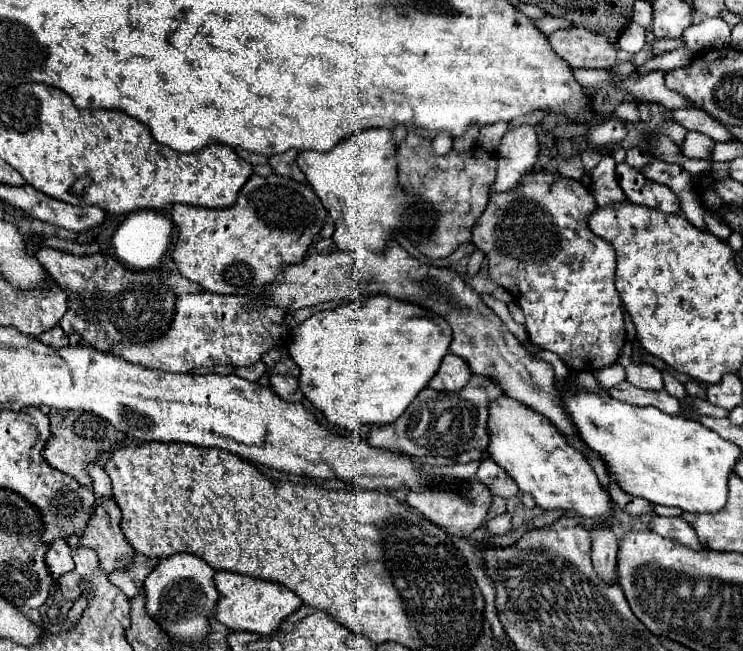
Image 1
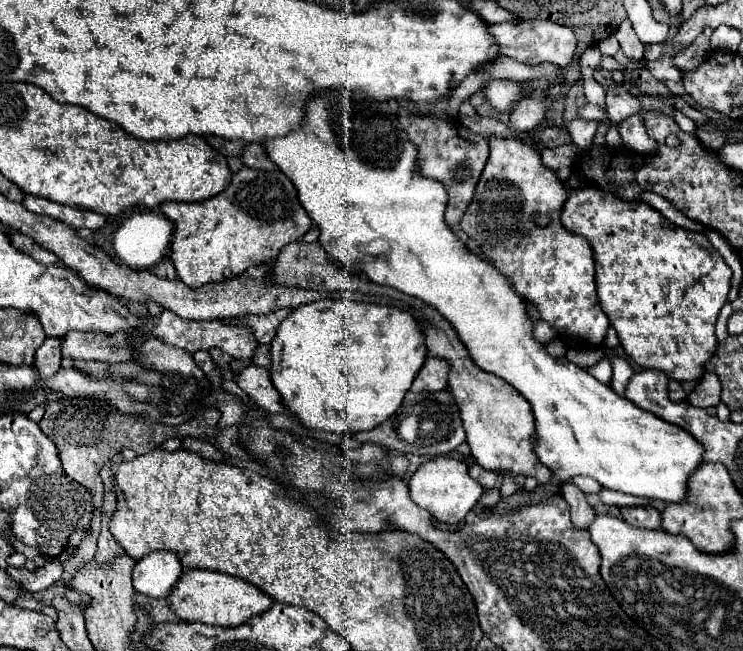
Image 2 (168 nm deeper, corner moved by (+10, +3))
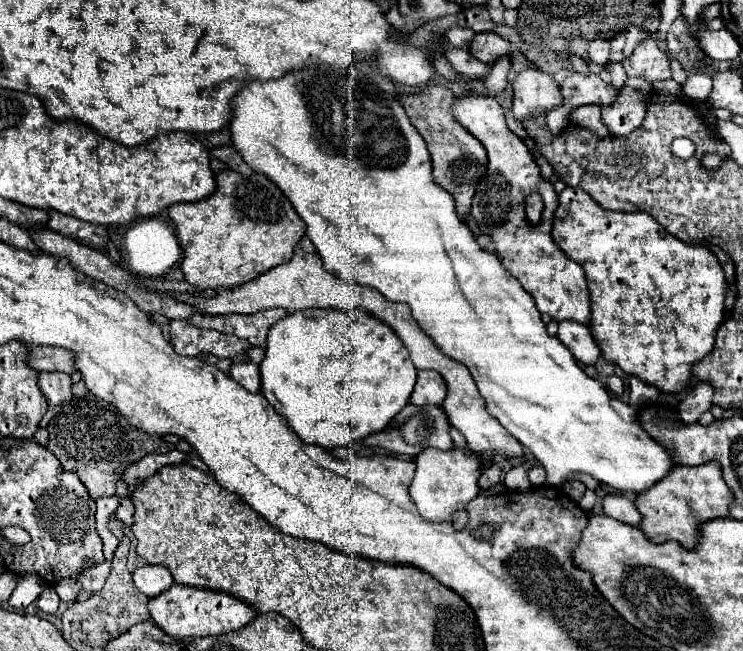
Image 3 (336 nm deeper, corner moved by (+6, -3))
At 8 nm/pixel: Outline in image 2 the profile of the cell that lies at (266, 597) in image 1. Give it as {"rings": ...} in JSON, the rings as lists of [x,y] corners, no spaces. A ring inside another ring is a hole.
{"rings":[[[184,570],[170,594],[166,596],[168,608],[184,622],[202,622],[208,626],[236,628],[248,622],[254,614],[262,614],[272,606],[272,600],[264,596],[256,586],[222,572],[206,570]]]}

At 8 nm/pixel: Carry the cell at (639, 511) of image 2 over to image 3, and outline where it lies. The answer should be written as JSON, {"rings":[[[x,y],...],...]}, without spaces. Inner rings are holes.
{"rings":[[[610,494],[604,498],[604,512],[614,520],[620,520],[632,526],[640,526],[642,522],[642,514],[638,512],[636,504],[620,494]]]}

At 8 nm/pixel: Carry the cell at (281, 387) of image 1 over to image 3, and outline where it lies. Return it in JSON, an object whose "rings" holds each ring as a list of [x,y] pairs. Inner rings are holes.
{"rings":[[[248,362],[248,364],[232,364],[230,368],[232,380],[236,380],[242,388],[246,388],[248,392],[260,394],[260,372],[258,372],[258,364]]]}

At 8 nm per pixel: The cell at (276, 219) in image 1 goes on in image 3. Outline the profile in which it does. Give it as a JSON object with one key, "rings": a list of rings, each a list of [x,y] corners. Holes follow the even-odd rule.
{"rings":[[[224,170],[218,176],[218,190],[204,198],[202,202],[192,204],[174,204],[168,208],[168,216],[176,226],[176,236],[182,246],[182,262],[180,268],[184,278],[194,288],[234,288],[238,284],[250,282],[258,278],[262,272],[288,262],[292,258],[294,246],[306,232],[306,224],[300,220],[296,210],[284,192],[264,174],[242,176],[232,170]]]}

